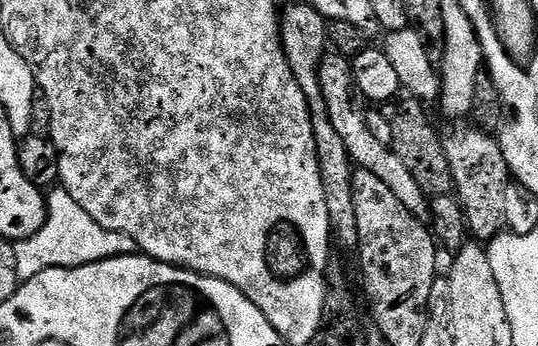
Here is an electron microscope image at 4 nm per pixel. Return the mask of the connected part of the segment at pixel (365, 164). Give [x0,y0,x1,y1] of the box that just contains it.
[319,54,430,220]

